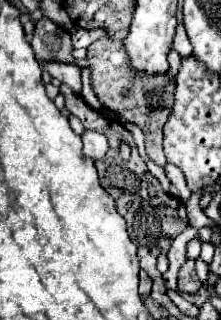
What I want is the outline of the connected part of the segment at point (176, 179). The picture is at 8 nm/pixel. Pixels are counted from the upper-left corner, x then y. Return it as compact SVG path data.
M167 163L165 166L165 173L172 185L176 187L180 193L182 202L188 201L191 191L188 189L186 180L181 170L172 163Z

